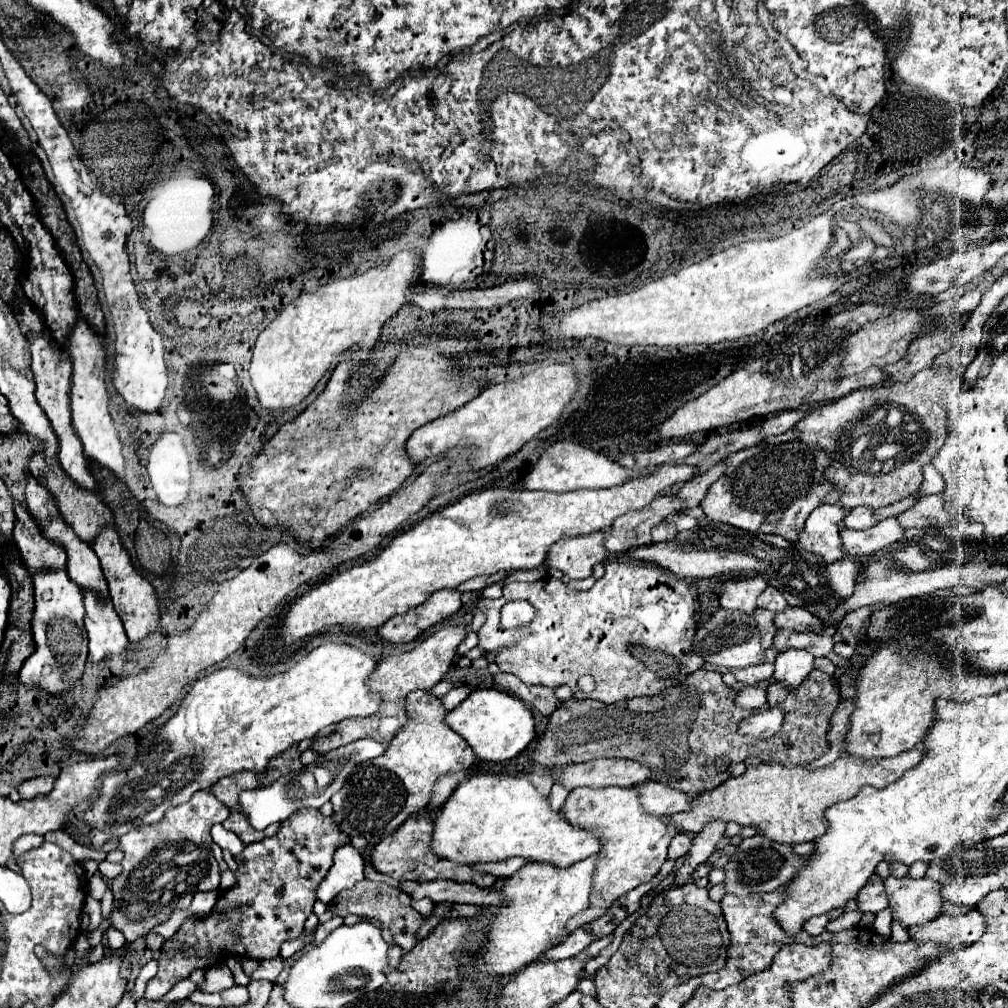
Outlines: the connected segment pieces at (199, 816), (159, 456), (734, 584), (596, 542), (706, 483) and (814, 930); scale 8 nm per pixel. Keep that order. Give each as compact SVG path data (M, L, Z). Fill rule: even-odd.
M196 791L190 803L168 809L160 823L144 825L118 837L118 849L124 853L124 859L122 859L122 873L116 879L112 879L110 885L114 893L114 911L108 919L108 925L122 931L126 941L132 943L134 939L150 933L154 925L162 923L170 915L168 911L186 909L196 893L216 891L220 887L220 871L210 849L212 845L210 827L214 823L226 821L228 815L230 809L224 803L220 803L210 791Z
M164 433L154 443L146 469L162 505L178 507L186 501L190 487L190 459L178 433Z
M762 575L752 579L738 579L726 581L720 593L720 607L728 611L742 611L752 615L756 609L758 595L766 589L766 579Z
M590 533L576 537L562 537L548 549L546 565L556 567L572 579L586 579L596 563L602 563L608 557L604 549L606 533Z
M718 463L718 465L714 465L712 469L696 475L696 477L690 479L690 481L686 481L684 487L678 491L678 497L682 497L682 499L686 501L686 507L684 507L682 511L700 505L700 501L706 497L708 489L710 489L710 485L724 473L724 469L726 469L726 463Z
M824 913L824 915L818 915L818 917L812 917L812 919L808 919L806 923L804 923L804 929L810 933L810 935L820 935L822 931L824 931L824 927L828 925L828 915Z

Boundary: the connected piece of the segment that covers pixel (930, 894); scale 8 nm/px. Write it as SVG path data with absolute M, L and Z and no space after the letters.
M888 877L884 881L886 895L890 899L890 909L894 919L902 921L904 927L922 925L932 919L936 919L940 913L940 907L944 903L942 897L942 885L934 879L922 877Z

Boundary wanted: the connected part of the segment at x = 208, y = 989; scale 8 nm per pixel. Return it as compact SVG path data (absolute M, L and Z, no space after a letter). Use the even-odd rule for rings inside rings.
M218 963L216 967L206 969L204 981L198 985L198 989L204 993L214 993L214 991L228 989L232 985L234 985L234 975L230 973L230 969L224 963Z

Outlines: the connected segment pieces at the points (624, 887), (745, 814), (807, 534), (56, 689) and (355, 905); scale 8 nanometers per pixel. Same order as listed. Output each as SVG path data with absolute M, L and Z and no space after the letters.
M578 787L568 795L562 809L570 823L578 827L588 827L590 831L600 835L602 841L602 861L598 863L592 881L592 905L588 911L568 923L568 931L574 931L584 923L590 923L596 917L604 915L620 895L650 881L668 859L668 845L674 833L668 831L660 815L644 811L636 787Z
M914 747L912 751L884 759L860 759L854 755L842 755L834 763L820 769L810 769L806 763L792 767L778 763L748 765L740 777L730 777L720 787L700 793L692 809L672 815L672 823L686 833L696 833L702 831L706 823L724 819L736 821L740 825L752 825L760 835L766 835L778 843L814 841L828 833L828 821L824 817L828 807L852 799L866 785L876 789L888 787L900 779L904 771L918 765L924 755L924 747Z
M822 505L806 521L802 537L794 543L796 549L816 553L825 563L838 561L845 556L845 549L840 537L840 523L850 509L842 505Z
M40 571L34 575L34 603L32 637L36 651L24 661L18 679L24 687L44 687L48 695L70 691L76 683L80 683L88 655L82 591L70 581L66 571Z
M364 879L364 881L356 883L352 889L344 891L342 897L344 897L344 901L346 901L346 911L348 911L348 913L366 915L366 917L376 917L376 919L380 919L384 925L388 925L390 931L392 931L392 935L394 935L394 939L396 939L396 943L402 947L404 953L412 951L414 945L418 943L416 933L420 931L420 927L422 927L422 923L424 923L424 917L410 907L410 895L408 895L408 893L398 891L398 889L394 889L394 887L386 885L386 883L374 883L374 881Z

